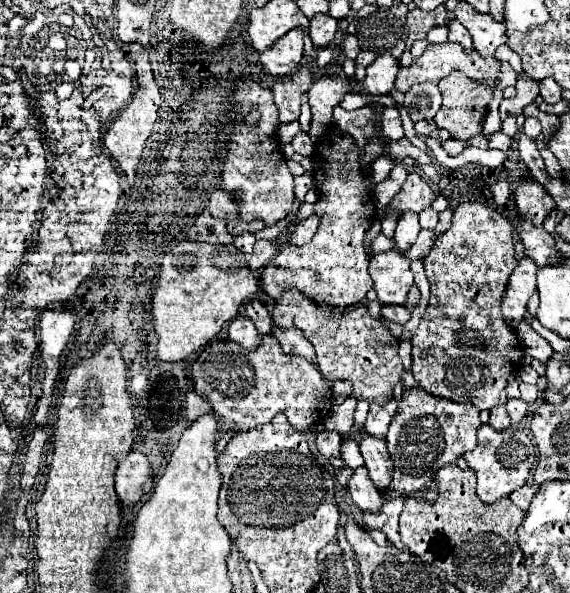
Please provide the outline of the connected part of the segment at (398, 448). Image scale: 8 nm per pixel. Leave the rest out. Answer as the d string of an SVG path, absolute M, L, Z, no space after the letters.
M421 387L407 389L399 401L397 413L391 419L385 437L387 451L391 453L391 461L395 465L393 479L385 493L385 499L403 495L435 503L437 497L437 485L433 479L435 473L443 465L453 465L461 455L475 449L479 427L481 427L479 411L473 405L453 403L449 399L435 397L423 391Z

